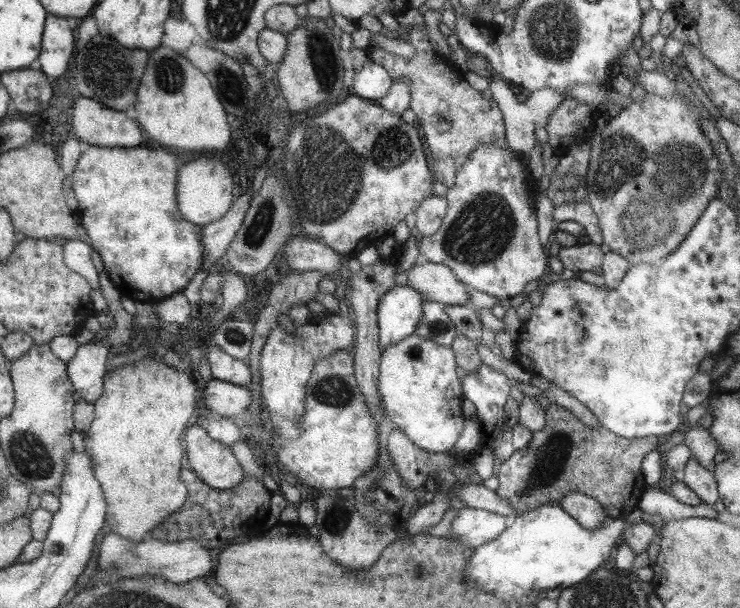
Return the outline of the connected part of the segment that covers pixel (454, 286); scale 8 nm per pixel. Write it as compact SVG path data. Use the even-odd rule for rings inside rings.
M415 262L407 271L406 286L422 295L423 300L440 303L442 306L461 306L469 300L464 284L447 266L437 263Z

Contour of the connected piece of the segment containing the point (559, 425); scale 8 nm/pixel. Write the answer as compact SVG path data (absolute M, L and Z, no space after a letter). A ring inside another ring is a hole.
M551 403L544 412L543 430L532 433L527 446L514 450L506 461L499 465L497 472L498 486L494 493L506 503L515 514L535 510L545 504L559 504L560 500L573 492L594 498L603 508L607 517L624 519L638 508L640 497L646 489L640 468L643 457L657 447L655 437L625 439L609 432L599 422L595 428L578 422L565 408Z

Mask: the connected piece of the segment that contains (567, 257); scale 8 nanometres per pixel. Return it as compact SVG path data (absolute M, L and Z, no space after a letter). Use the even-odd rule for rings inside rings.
M589 242L561 247L557 256L562 262L563 268L576 273L592 272L595 268L599 268L604 254L600 251L599 246Z

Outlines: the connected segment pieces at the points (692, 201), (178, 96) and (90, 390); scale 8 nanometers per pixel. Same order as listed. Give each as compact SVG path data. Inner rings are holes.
M682 92L669 96L651 93L641 101L631 101L617 116L610 117L602 132L590 140L590 161L585 177L586 202L597 217L602 242L624 258L630 266L660 261L668 257L688 236L701 213L713 198L720 161L707 135L700 130L696 114L688 108Z
M161 46L149 52L149 66L145 68L145 78L141 78L141 90L137 90L134 104L137 122L140 122L147 138L161 140L155 144L174 152L223 150L231 132L225 122L225 110L209 84L207 78L179 53Z
M86 343L78 346L68 366L68 377L79 398L93 403L101 396L101 382L104 382L107 348L105 343Z

